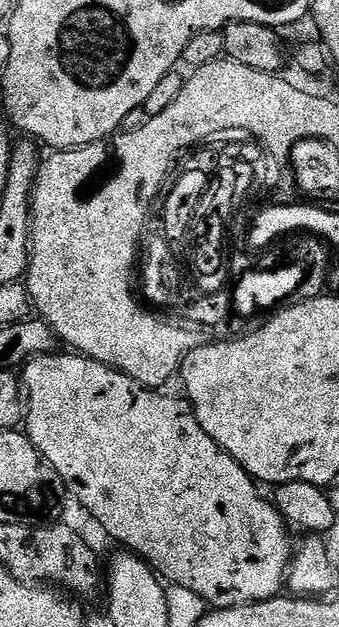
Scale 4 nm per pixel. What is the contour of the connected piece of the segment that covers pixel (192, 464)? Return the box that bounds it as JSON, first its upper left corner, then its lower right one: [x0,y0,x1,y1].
[19,351,291,609]

